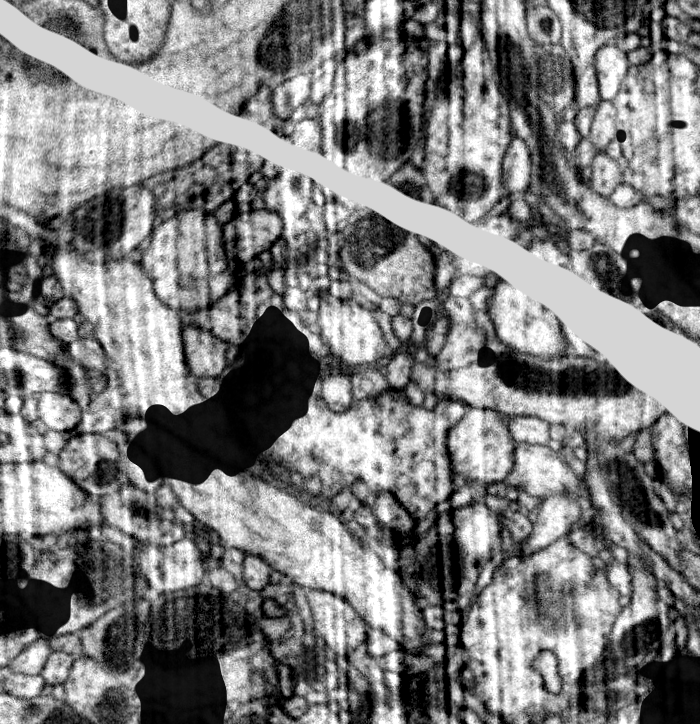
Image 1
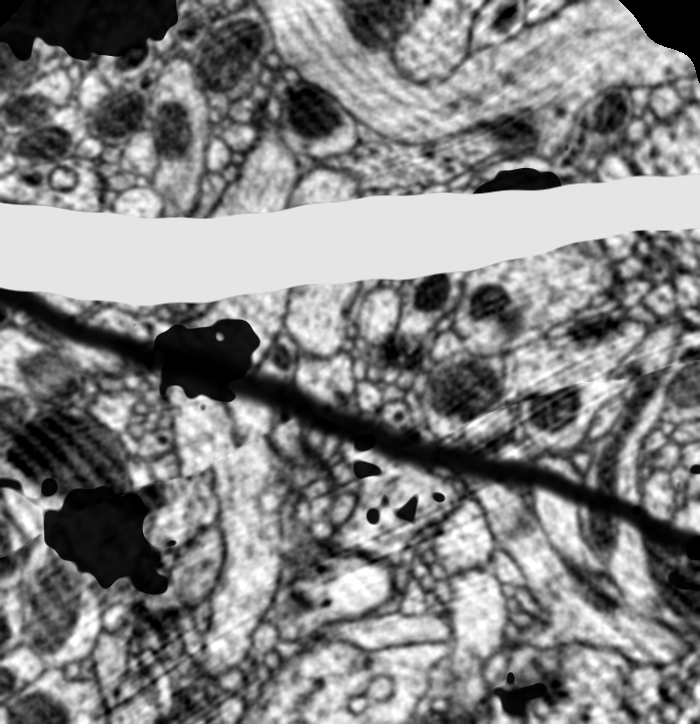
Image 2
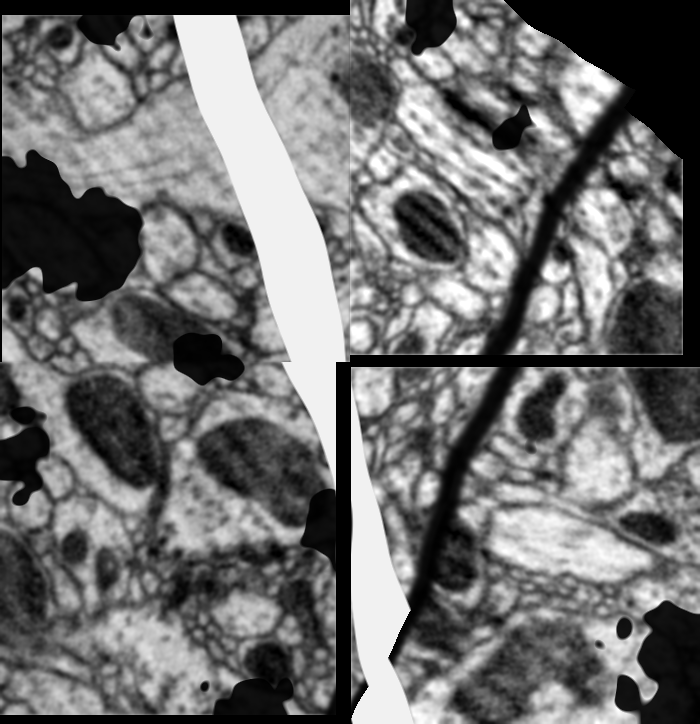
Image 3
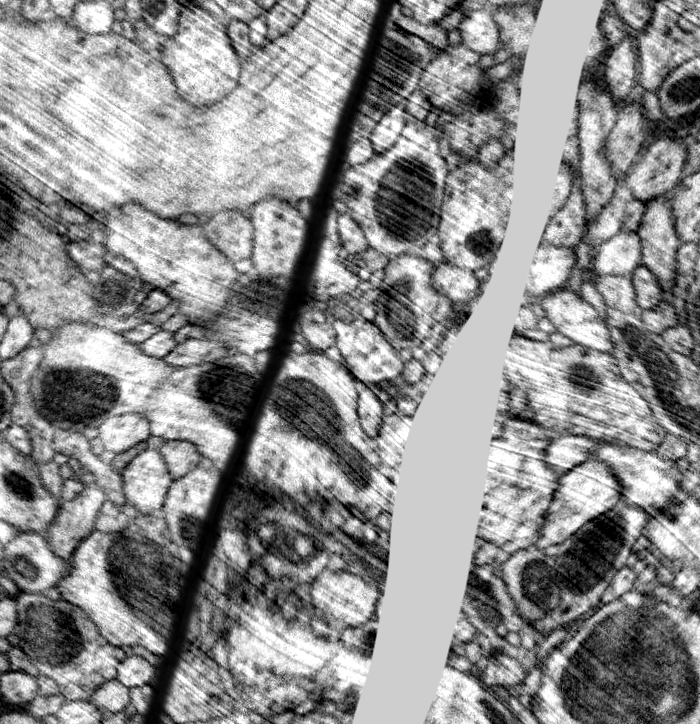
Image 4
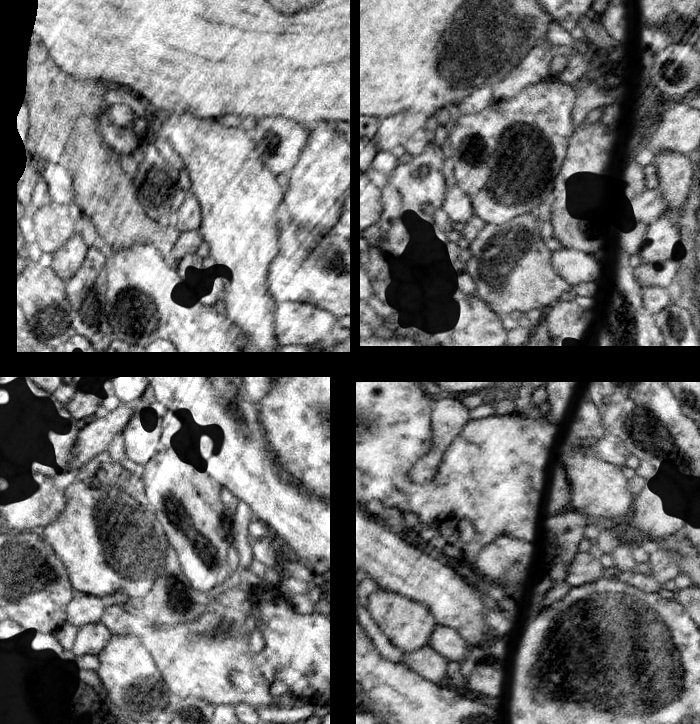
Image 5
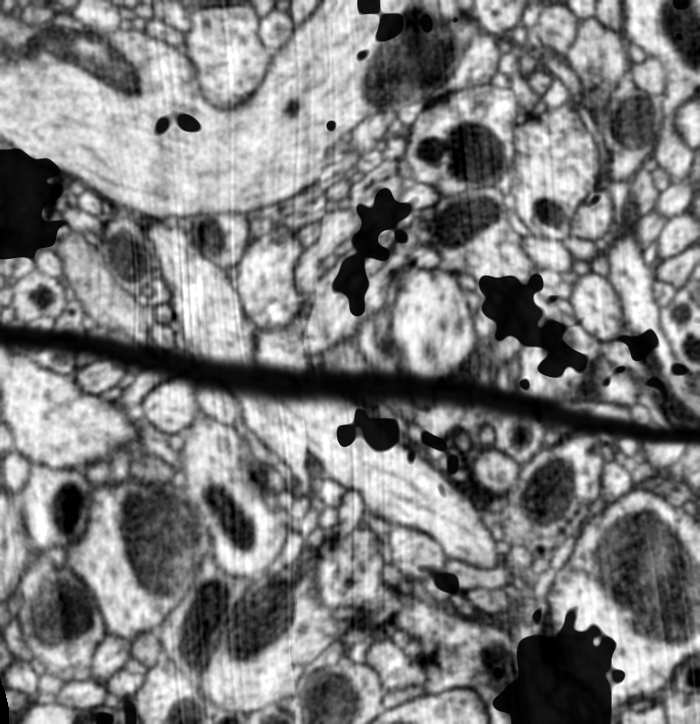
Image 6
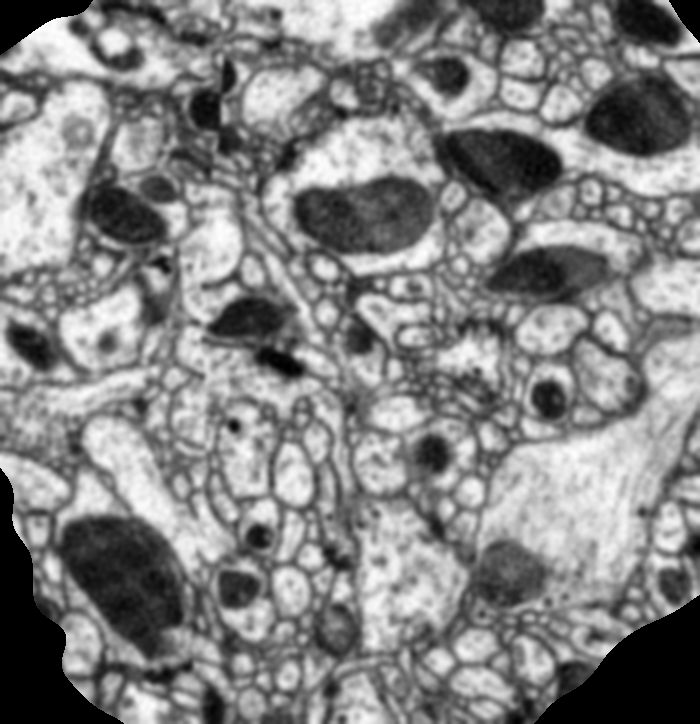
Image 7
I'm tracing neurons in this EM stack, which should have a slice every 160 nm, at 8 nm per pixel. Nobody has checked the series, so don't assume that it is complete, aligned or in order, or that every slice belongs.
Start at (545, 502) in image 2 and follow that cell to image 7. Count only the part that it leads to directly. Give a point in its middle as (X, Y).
(293, 486)

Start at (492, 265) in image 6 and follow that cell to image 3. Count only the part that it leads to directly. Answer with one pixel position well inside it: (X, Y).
(415, 346)

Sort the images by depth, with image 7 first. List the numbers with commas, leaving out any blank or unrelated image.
7, 3, 4, 5, 6, 1, 2

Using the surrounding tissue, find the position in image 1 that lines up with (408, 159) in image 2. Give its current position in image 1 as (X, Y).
(213, 162)

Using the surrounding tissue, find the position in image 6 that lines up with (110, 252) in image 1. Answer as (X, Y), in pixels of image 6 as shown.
(210, 268)

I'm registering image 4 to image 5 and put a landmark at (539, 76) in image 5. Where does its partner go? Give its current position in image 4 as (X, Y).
(408, 109)

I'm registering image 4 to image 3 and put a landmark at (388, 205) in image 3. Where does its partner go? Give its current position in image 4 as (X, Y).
(375, 186)

